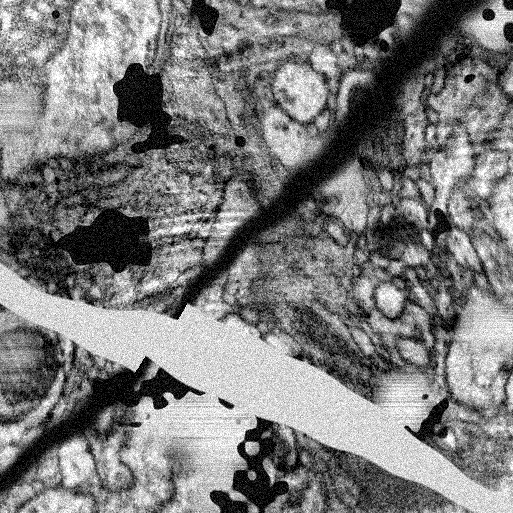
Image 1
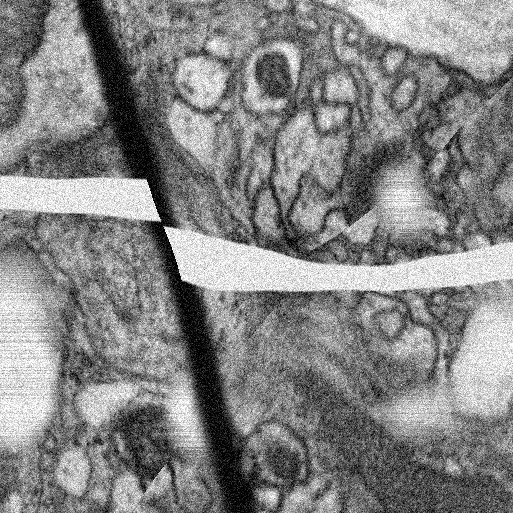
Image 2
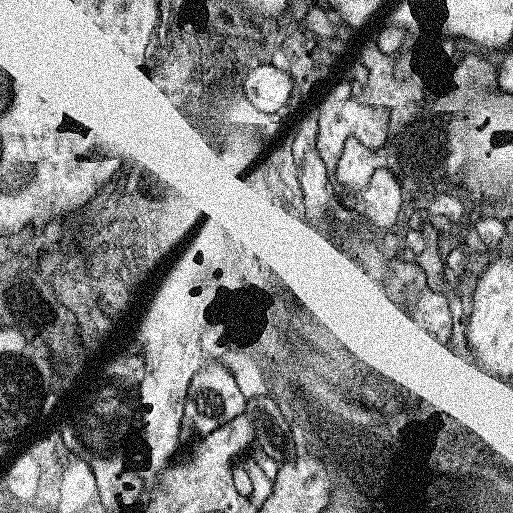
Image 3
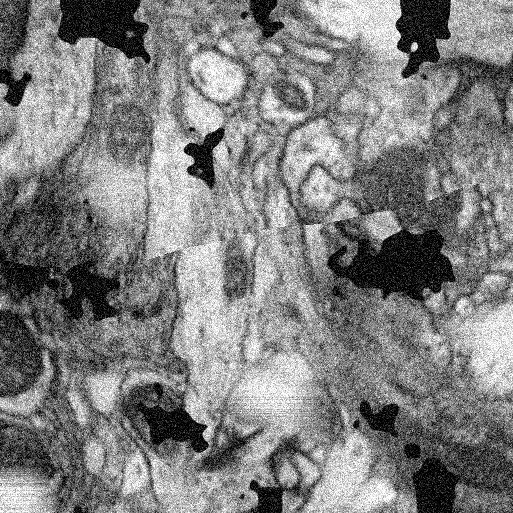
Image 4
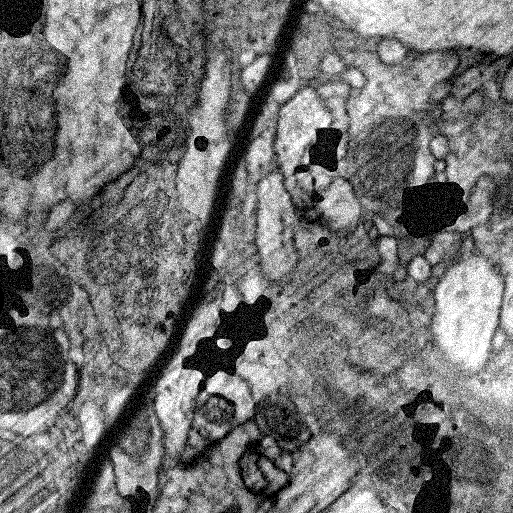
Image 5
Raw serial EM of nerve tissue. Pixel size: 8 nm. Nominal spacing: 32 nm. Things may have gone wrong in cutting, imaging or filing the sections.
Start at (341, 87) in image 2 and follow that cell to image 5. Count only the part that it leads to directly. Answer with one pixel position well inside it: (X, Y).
(331, 64)

